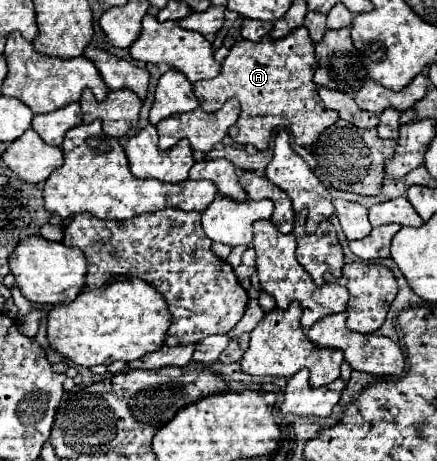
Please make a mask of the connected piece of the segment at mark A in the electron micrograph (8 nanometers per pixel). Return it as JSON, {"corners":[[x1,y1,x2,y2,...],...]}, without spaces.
{"corners":[[306,27,294,29,284,39,264,37,262,41,238,41,222,63,218,77,194,83,194,93,204,111,218,111,224,101,238,99,242,113,236,125,230,127,230,137,240,145,254,145,260,151,268,149,274,129,288,129,296,143,312,145,324,129,338,121,338,113,322,105,318,89,312,81,316,69,314,41]]}

